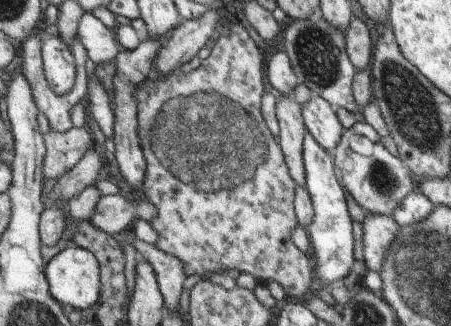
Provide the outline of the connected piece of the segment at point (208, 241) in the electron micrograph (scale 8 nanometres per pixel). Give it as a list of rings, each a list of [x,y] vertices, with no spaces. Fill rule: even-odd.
[[[231,23],[228,28],[227,36],[215,36],[216,40],[209,55],[200,60],[199,66],[193,72],[183,75],[180,68],[177,68],[167,77],[161,77],[156,74],[156,70],[152,70],[148,79],[143,81],[134,92],[140,149],[146,162],[146,169],[138,190],[143,200],[151,203],[156,210],[156,215],[148,220],[151,228],[157,232],[157,240],[153,246],[161,250],[162,253],[177,258],[185,276],[198,274],[204,278],[216,273],[217,270],[225,271],[235,268],[239,272],[245,272],[252,276],[257,283],[277,282],[283,289],[285,297],[291,301],[302,301],[309,295],[315,295],[319,291],[319,286],[316,284],[317,278],[314,276],[313,263],[309,262],[307,256],[301,253],[291,241],[291,232],[299,223],[295,218],[293,206],[296,184],[289,176],[277,138],[270,133],[260,113],[262,94],[267,88],[263,72],[261,72],[262,55],[241,24]]]

